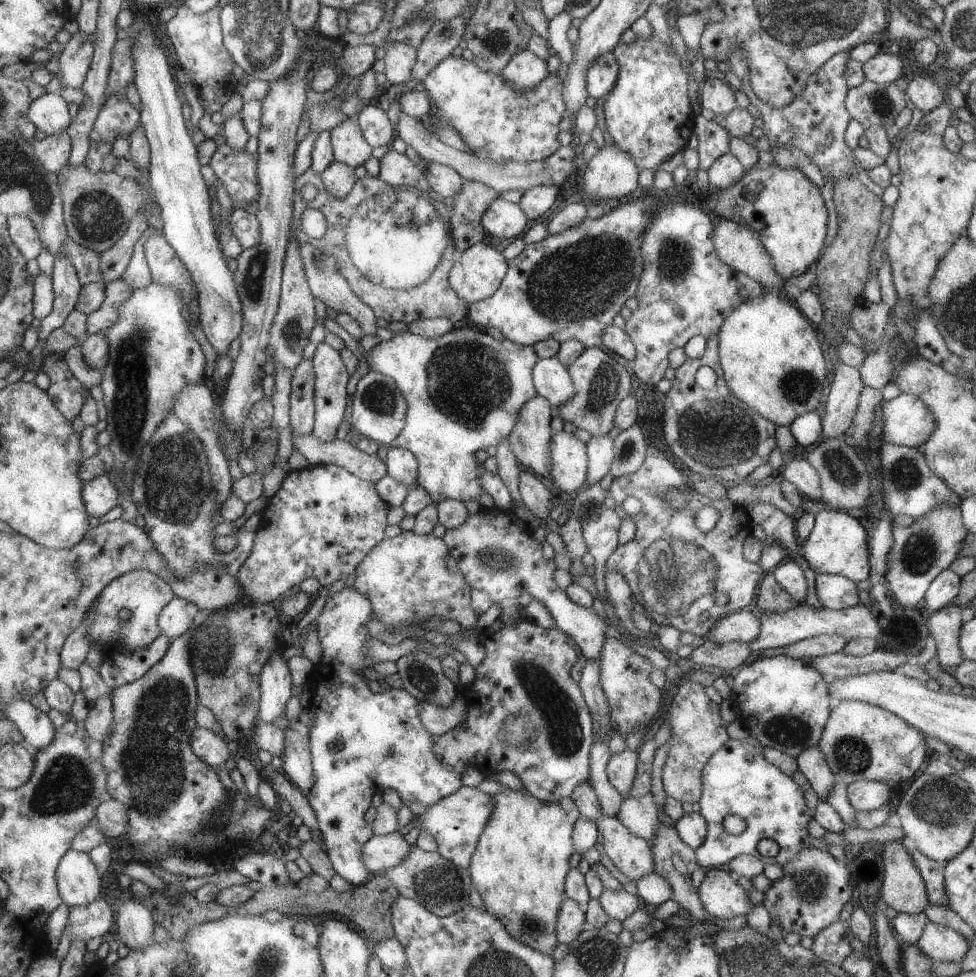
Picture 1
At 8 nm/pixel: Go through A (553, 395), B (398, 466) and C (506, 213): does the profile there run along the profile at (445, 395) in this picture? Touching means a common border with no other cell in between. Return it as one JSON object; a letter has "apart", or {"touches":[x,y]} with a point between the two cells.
{"A":{"touches":[531,377]},"B":{"touches":[412,455]},"C":"apart"}

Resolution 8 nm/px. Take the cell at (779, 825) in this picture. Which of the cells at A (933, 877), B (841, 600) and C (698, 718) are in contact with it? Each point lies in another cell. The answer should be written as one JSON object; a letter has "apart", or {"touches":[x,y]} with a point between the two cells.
{"A":"apart","B":"apart","C":{"touches":[704,765]}}

